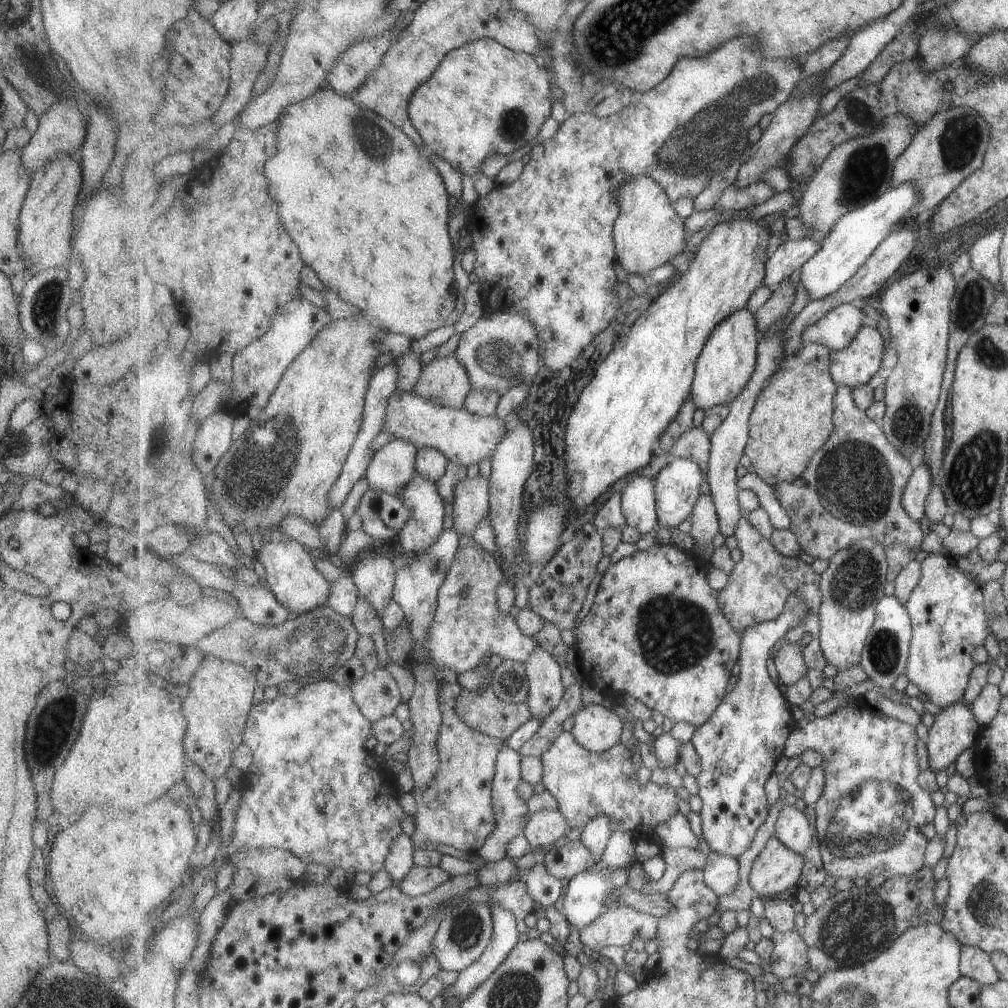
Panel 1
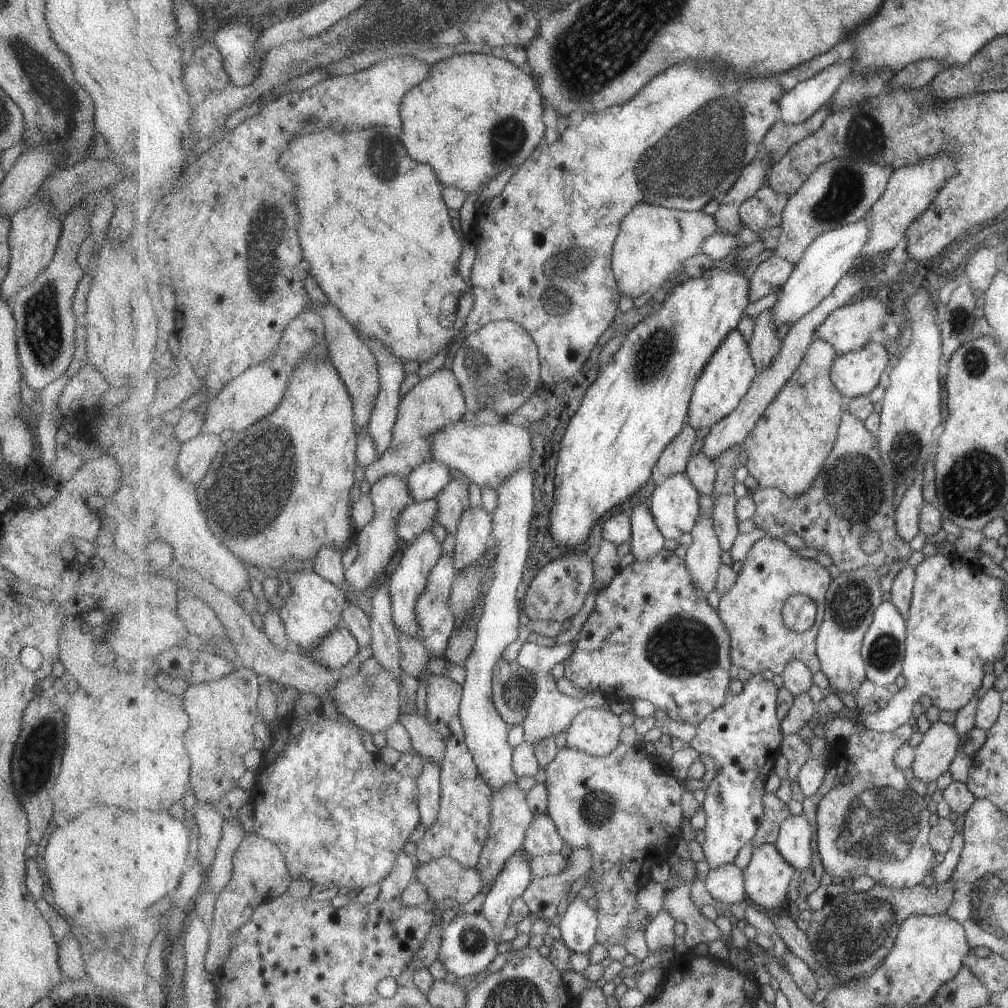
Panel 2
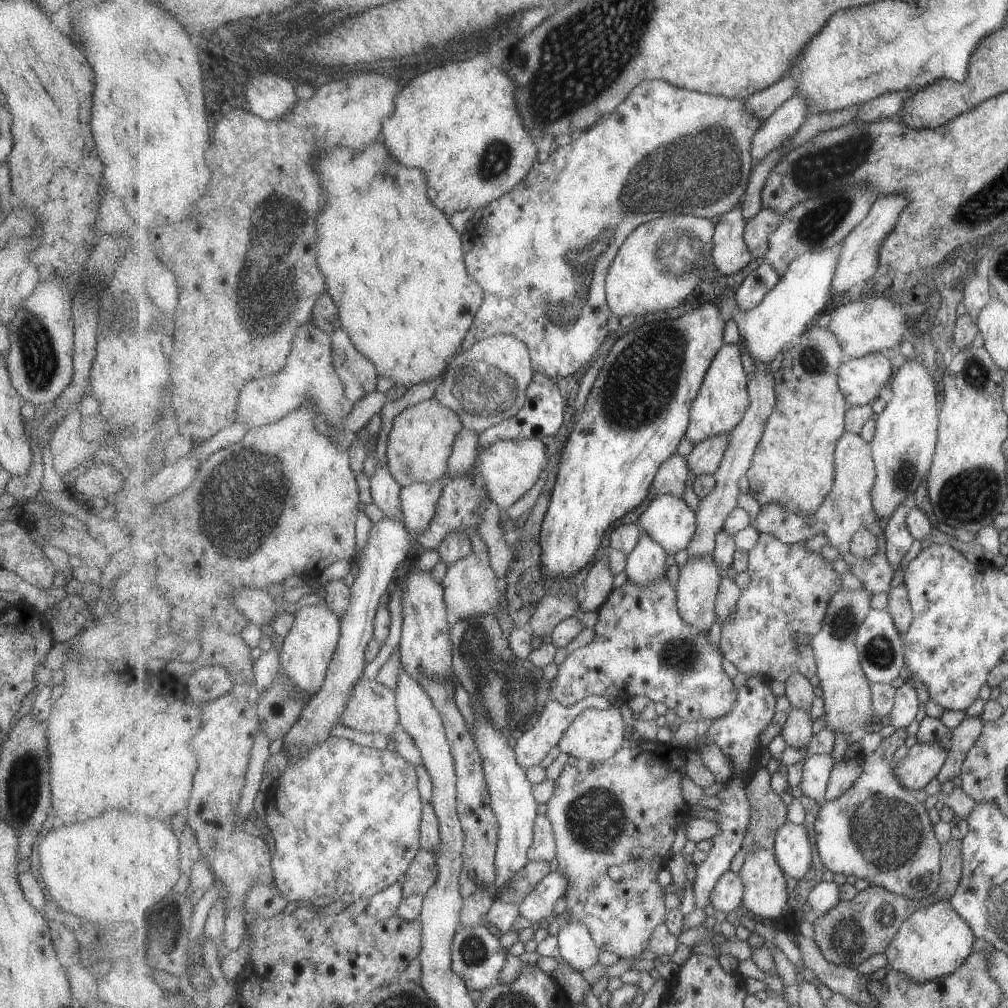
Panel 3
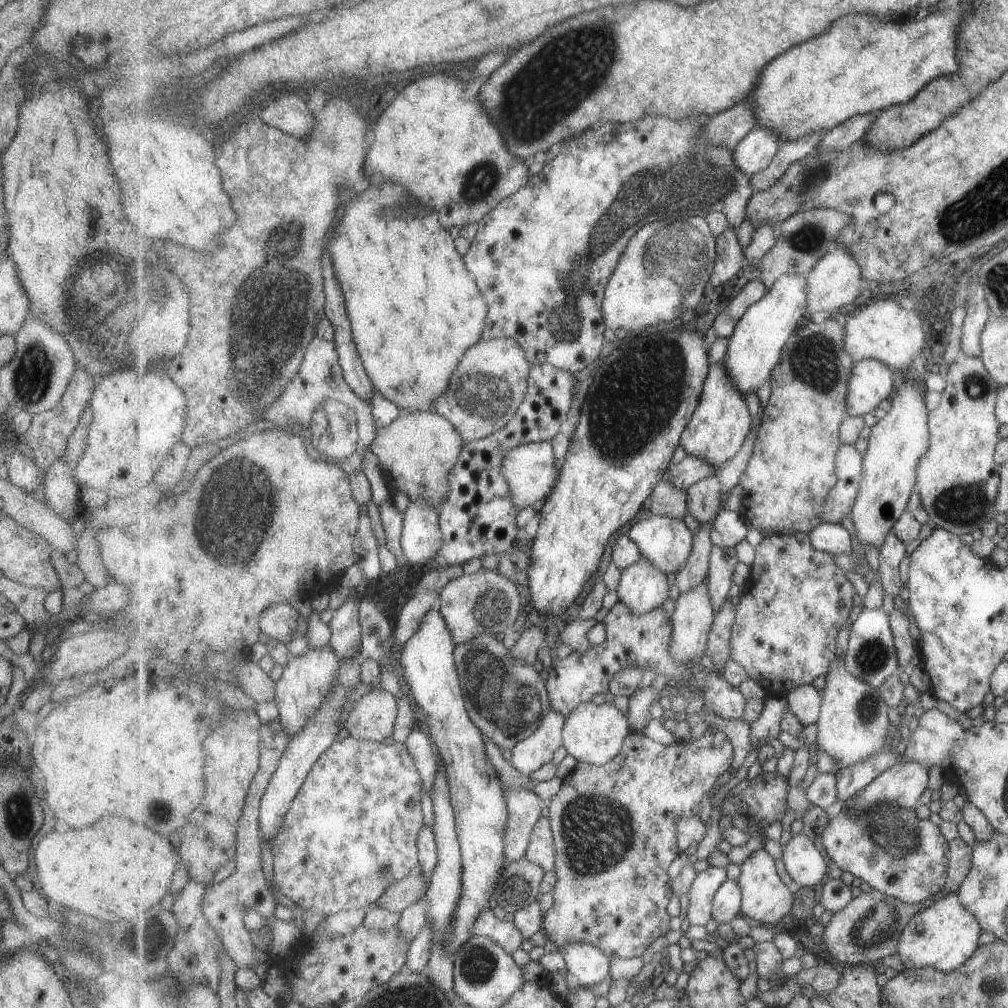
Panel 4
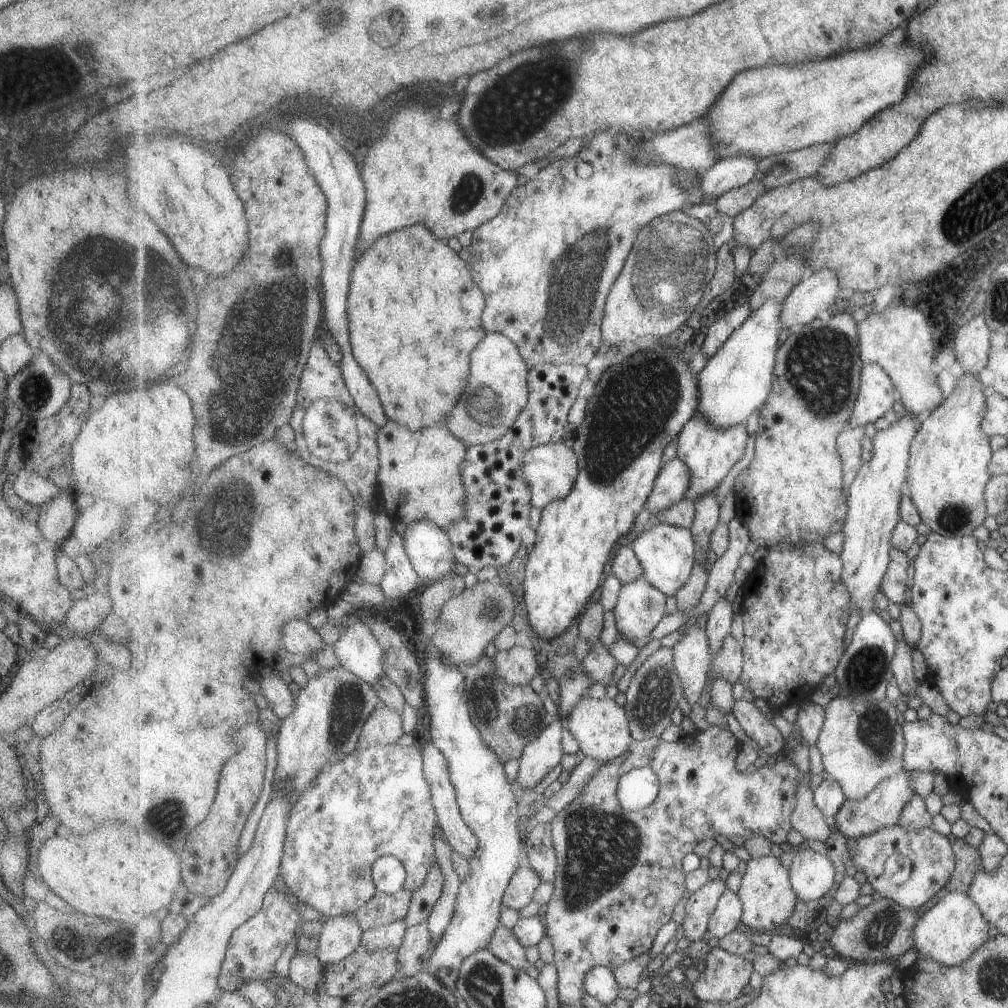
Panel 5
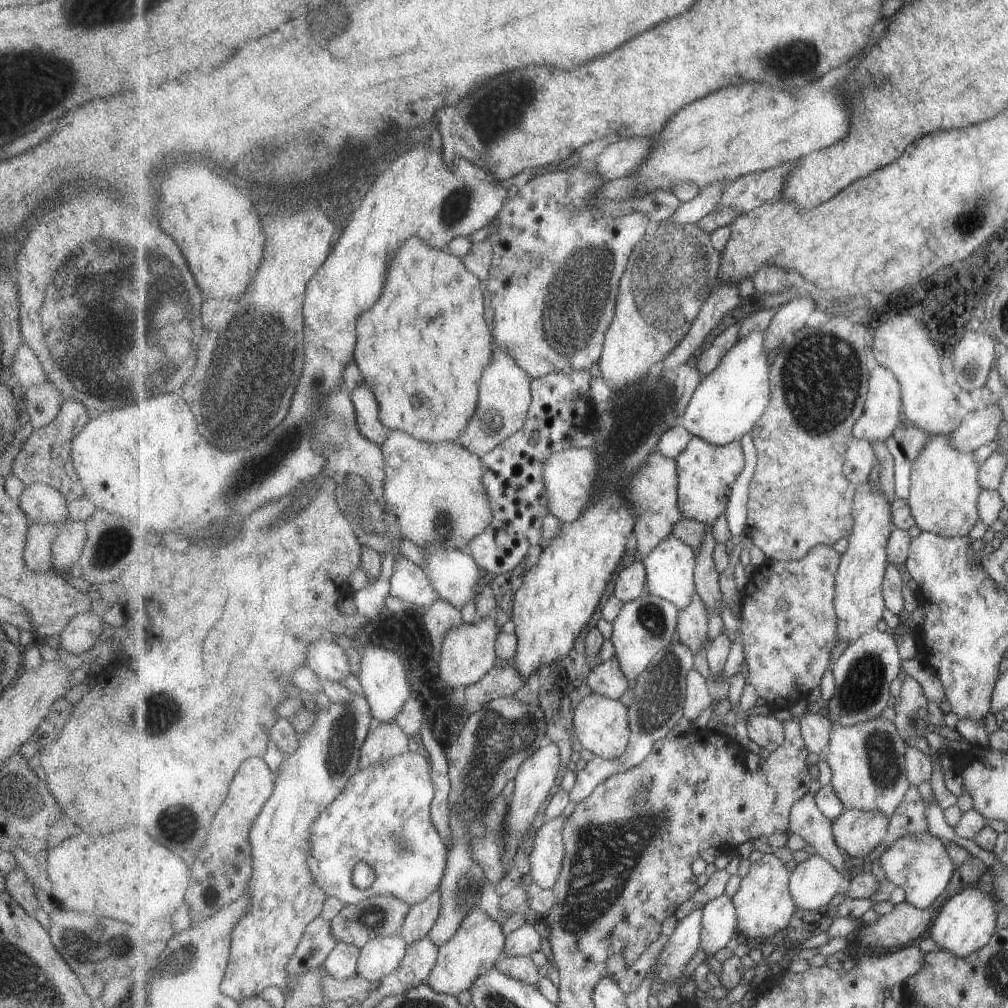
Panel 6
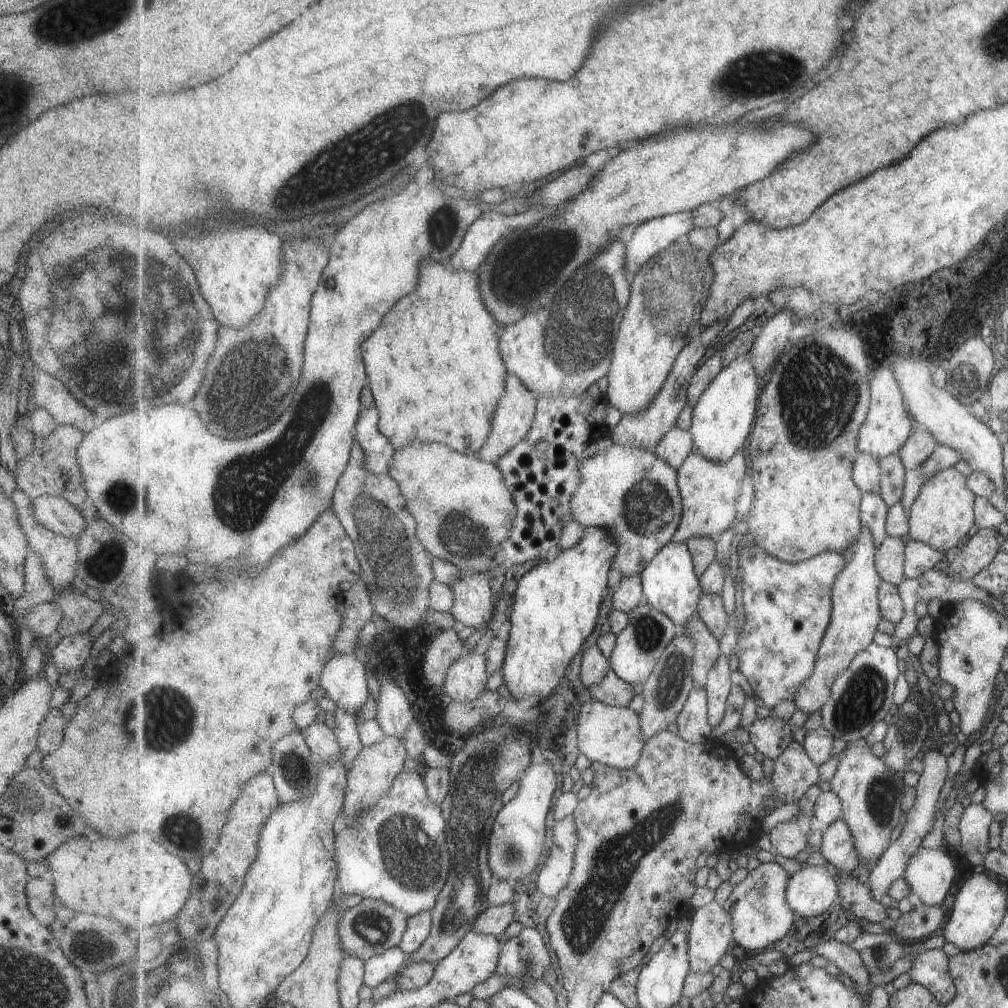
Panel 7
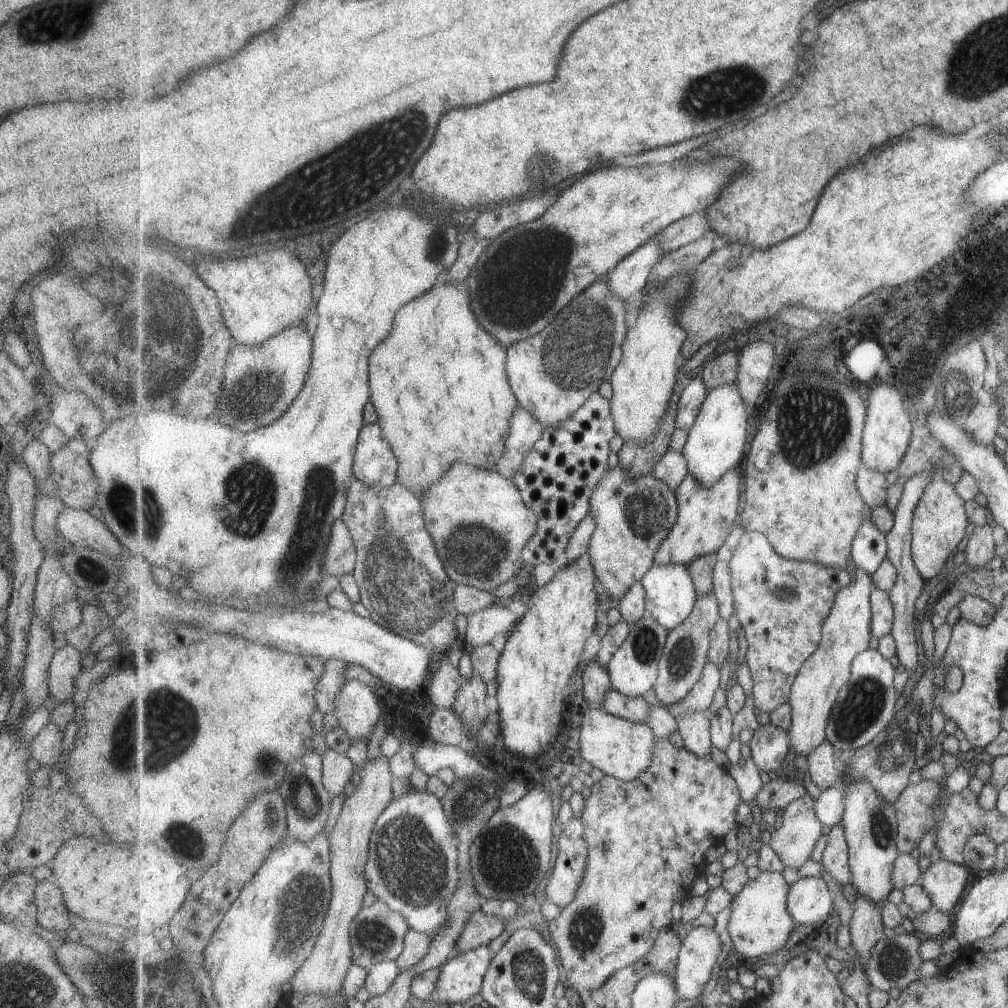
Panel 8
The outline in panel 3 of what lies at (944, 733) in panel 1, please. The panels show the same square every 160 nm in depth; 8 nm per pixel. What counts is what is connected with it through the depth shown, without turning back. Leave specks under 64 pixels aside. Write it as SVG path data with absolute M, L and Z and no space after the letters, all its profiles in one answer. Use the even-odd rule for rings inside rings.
M917 742L895 767L895 774L903 786L919 791L938 778L945 762L946 753L938 742Z

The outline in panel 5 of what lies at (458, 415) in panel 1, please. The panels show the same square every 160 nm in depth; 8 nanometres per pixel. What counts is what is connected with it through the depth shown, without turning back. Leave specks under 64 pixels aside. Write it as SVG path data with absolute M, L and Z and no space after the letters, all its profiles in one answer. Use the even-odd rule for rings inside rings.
M568 442L550 443L532 449L523 458L523 476L531 490L531 504L541 512L557 498L567 498L579 477L578 455Z

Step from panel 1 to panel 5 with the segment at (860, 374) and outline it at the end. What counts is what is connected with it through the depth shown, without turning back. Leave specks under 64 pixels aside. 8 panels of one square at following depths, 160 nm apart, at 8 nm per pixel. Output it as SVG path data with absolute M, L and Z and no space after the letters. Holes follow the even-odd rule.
M864 364L862 372L861 394L858 402L855 402L850 427L865 427L877 422L889 410L893 410L893 406L896 408L900 404L898 389L881 364Z

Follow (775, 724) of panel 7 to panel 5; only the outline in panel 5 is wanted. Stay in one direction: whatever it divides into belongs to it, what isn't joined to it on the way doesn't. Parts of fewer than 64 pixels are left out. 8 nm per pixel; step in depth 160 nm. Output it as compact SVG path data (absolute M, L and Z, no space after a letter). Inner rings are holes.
M741 697L734 702L731 710L749 737L758 743L766 755L773 757L782 754L786 747L785 736L752 701Z

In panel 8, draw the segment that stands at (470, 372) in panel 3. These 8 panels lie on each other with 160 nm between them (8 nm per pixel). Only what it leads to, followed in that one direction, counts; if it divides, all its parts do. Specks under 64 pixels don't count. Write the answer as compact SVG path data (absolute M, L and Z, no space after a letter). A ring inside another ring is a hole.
M519 406L511 419L510 437L505 454L496 464L496 470L513 479L523 466L535 443L543 436L546 426L525 407Z

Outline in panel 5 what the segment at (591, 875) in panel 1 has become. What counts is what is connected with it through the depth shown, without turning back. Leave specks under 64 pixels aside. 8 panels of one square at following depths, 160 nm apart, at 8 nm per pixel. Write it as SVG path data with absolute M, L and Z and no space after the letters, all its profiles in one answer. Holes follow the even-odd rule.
M598 965L591 968L583 986L586 987L590 996L597 998L597 1001L605 1004L605 1006L609 1006L611 1002L620 998L620 985L616 980L613 969L607 966Z

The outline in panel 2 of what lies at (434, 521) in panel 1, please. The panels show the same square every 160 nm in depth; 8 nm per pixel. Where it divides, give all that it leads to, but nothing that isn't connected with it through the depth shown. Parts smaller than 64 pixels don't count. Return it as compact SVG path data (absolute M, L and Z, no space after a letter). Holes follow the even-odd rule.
M429 528L427 532L423 532L419 538L415 538L413 542L409 543L399 560L397 569L388 578L396 626L401 628L405 634L415 636L417 639L419 639L419 620L418 615L415 614L415 606L419 603L419 596L427 589L431 570L435 569L435 564L439 558L442 558L443 548L441 548L441 544L442 542L435 538L435 534Z

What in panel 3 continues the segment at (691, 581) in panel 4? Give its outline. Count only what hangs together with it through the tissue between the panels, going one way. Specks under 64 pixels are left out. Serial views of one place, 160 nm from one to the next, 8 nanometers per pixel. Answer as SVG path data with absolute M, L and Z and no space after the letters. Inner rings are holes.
M754 359L755 370L750 378L750 409L747 410L746 418L731 433L731 446L727 448L726 456L723 458L719 471L714 475L716 479L715 490L705 498L700 498L695 510L697 516L697 530L693 540L688 547L688 557L699 558L699 556L707 556L714 554L716 550L716 537L725 527L727 518L733 510L737 509L737 500L739 500L739 478L747 475L749 468L759 446L759 440L765 432L765 426L769 416L773 415L773 408L777 401L775 373L769 369L771 362L761 362Z

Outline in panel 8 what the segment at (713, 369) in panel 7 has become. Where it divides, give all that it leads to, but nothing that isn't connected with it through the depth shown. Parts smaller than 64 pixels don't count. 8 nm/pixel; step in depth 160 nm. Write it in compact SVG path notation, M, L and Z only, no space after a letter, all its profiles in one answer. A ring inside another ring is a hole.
M701 375L690 380L690 383L682 390L682 396L678 400L676 428L683 428L686 432L693 428L708 394Z

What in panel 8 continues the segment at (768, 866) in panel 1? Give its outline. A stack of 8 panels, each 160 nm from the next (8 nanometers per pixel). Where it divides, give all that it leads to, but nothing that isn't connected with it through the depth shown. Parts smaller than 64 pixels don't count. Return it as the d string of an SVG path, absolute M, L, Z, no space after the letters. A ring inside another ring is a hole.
M764 871L751 879L745 888L733 899L728 932L735 948L746 961L759 961L767 955L774 955L787 944L796 920L788 909L789 882L782 873Z

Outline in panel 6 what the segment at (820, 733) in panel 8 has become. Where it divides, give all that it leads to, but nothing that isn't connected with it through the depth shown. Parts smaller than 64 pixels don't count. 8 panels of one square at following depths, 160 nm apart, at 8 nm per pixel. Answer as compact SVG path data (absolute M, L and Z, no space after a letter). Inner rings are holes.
M870 480L857 489L856 499L854 500L854 521L854 529L849 538L849 548L842 555L842 564L836 577L836 610L839 615L838 637L841 640L846 640L848 644L859 640L860 636L868 633L870 630L881 627L883 610L886 608L884 582L886 580L886 570L889 566L887 545L895 526L892 519L891 502L887 501L887 498L883 496L883 492L878 489L878 485L870 484Z

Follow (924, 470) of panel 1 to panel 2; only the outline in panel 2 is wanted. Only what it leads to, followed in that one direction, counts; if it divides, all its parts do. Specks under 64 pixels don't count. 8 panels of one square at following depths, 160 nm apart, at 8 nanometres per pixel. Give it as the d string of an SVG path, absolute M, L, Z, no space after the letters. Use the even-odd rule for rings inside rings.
M920 481L908 487L904 492L897 508L898 530L903 538L913 540L921 531L920 516L925 503L924 487Z

